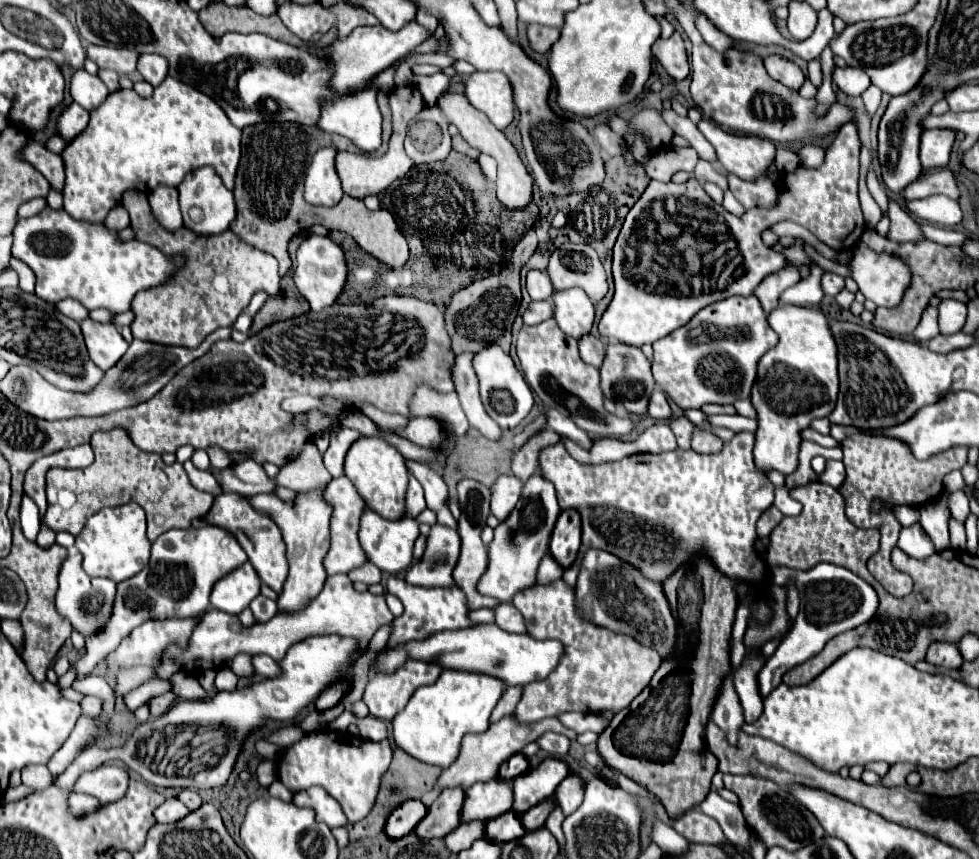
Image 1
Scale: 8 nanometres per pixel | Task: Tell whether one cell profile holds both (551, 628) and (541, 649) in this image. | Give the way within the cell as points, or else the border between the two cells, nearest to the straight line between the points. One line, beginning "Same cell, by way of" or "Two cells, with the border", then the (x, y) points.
Two cells, with the border (522, 687), (539, 680), (544, 680), (557, 667), (560, 659), (562, 659), (562, 655), (564, 655), (562, 642), (555, 639), (536, 639), (526, 633)

